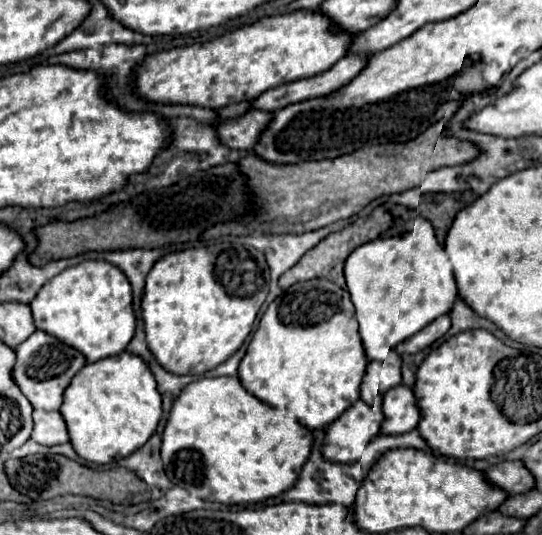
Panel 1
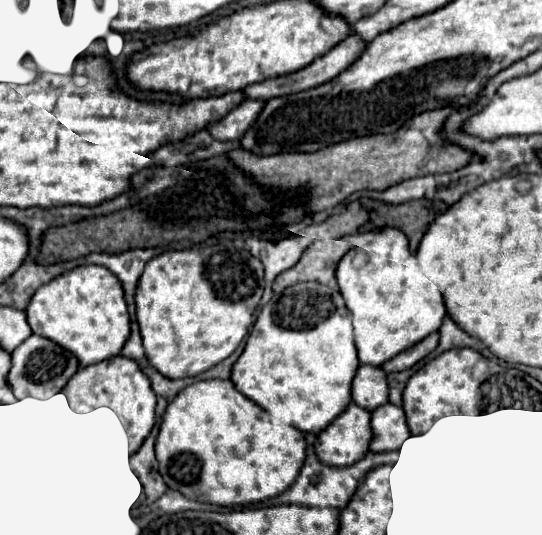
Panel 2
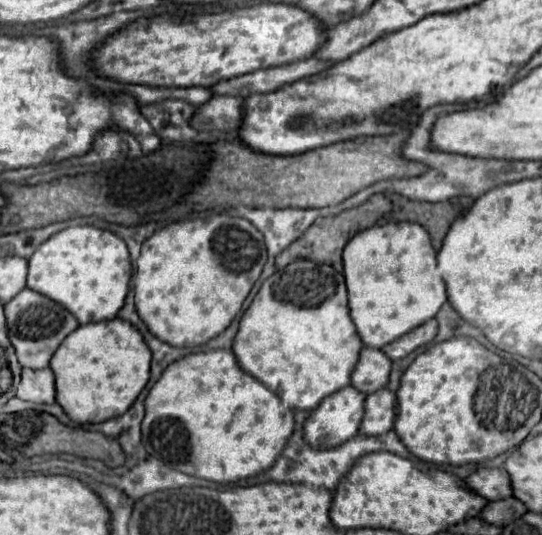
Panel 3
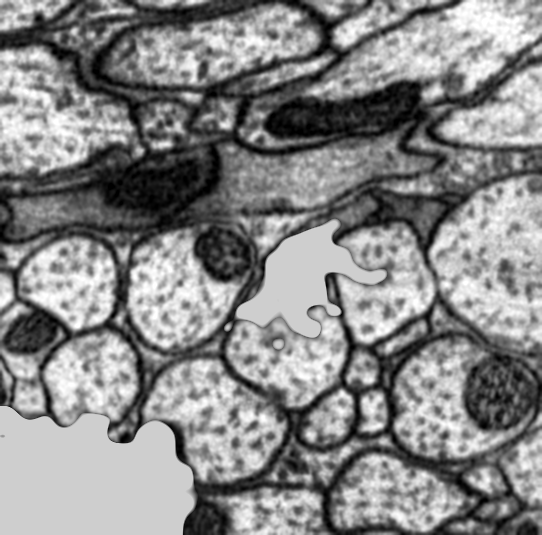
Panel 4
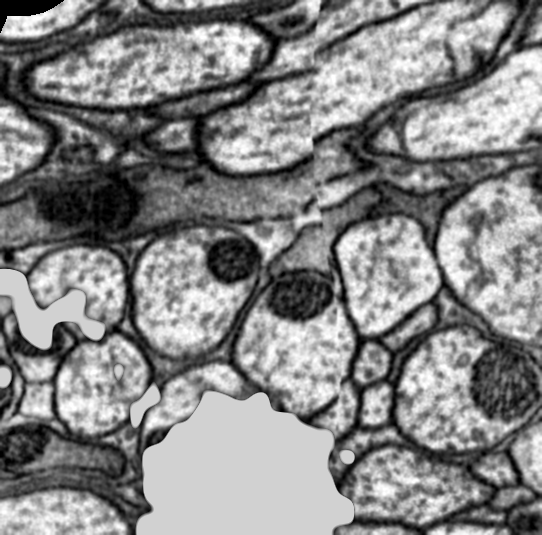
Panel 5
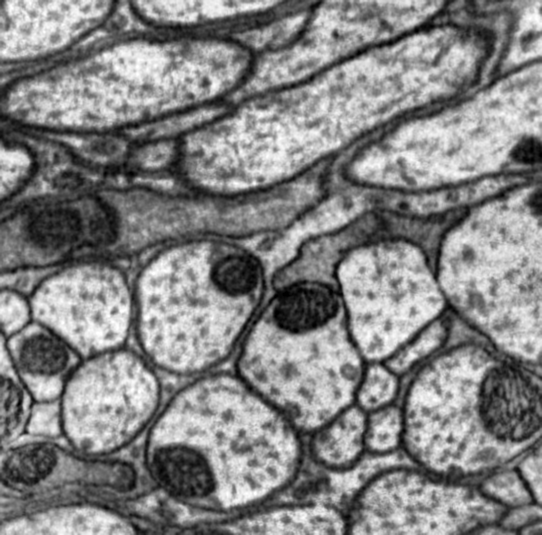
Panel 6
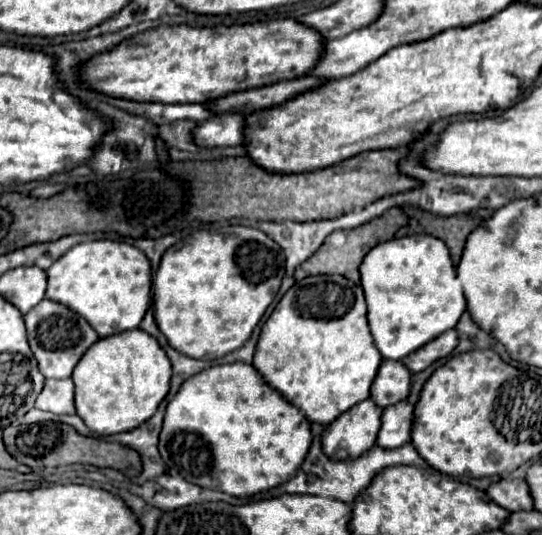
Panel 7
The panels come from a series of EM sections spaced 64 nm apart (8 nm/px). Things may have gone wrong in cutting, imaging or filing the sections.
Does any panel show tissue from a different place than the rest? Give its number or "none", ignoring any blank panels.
none

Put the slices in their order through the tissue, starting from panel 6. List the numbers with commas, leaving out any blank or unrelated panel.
6, 5, 7, 3, 4, 1, 2

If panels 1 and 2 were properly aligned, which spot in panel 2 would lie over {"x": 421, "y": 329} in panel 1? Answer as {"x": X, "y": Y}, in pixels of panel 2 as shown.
{"x": 411, "y": 346}

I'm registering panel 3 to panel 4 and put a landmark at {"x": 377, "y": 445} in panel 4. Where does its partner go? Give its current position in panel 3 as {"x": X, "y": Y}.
{"x": 380, "y": 446}

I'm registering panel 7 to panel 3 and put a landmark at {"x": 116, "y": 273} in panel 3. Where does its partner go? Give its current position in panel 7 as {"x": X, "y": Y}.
{"x": 133, "y": 285}

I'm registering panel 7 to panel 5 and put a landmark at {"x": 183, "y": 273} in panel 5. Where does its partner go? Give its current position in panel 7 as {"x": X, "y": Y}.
{"x": 209, "y": 273}

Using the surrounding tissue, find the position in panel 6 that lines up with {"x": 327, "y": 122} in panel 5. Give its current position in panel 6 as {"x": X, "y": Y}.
{"x": 324, "y": 148}

